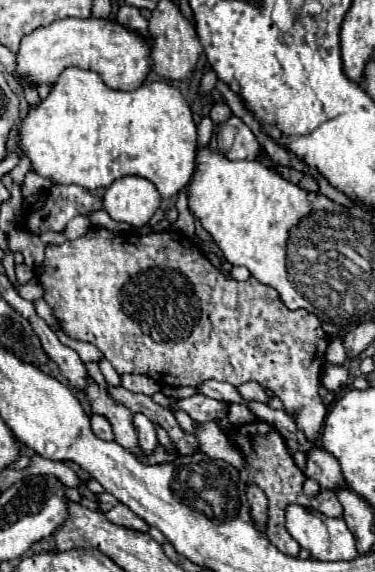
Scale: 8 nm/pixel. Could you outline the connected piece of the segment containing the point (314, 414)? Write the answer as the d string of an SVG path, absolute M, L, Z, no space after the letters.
M91 227L83 237L73 239L73 241L65 241L59 247L47 247L45 249L45 259L41 263L41 267L35 271L39 283L43 285L45 291L45 301L51 307L51 311L57 317L59 327L63 327L63 331L77 341L85 341L95 345L103 357L115 367L115 371L119 375L125 373L133 373L133 375L147 375L151 379L155 379L159 385L171 385L171 387L181 387L181 385L199 385L199 381L207 381L207 379L217 379L217 381L227 381L231 385L241 385L247 381L255 381L265 389L271 389L283 403L285 403L285 411L291 413L295 417L295 423L299 429L305 431L307 439L311 443L315 443L319 429L323 425L323 417L325 417L325 405L317 393L319 387L319 373L321 367L325 363L325 349L329 345L329 339L325 335L325 331L321 329L321 323L317 319L317 315L305 311L305 309L297 309L291 311L283 305L279 293L269 287L259 283L257 279L249 277L247 281L235 281L235 279L227 279L217 267L211 265L211 261L201 253L201 249L189 241L187 237L175 233L175 231L163 231L163 233L149 233L143 237L135 237L135 241L131 241L131 235L120 235L113 233L109 229L103 227Z

